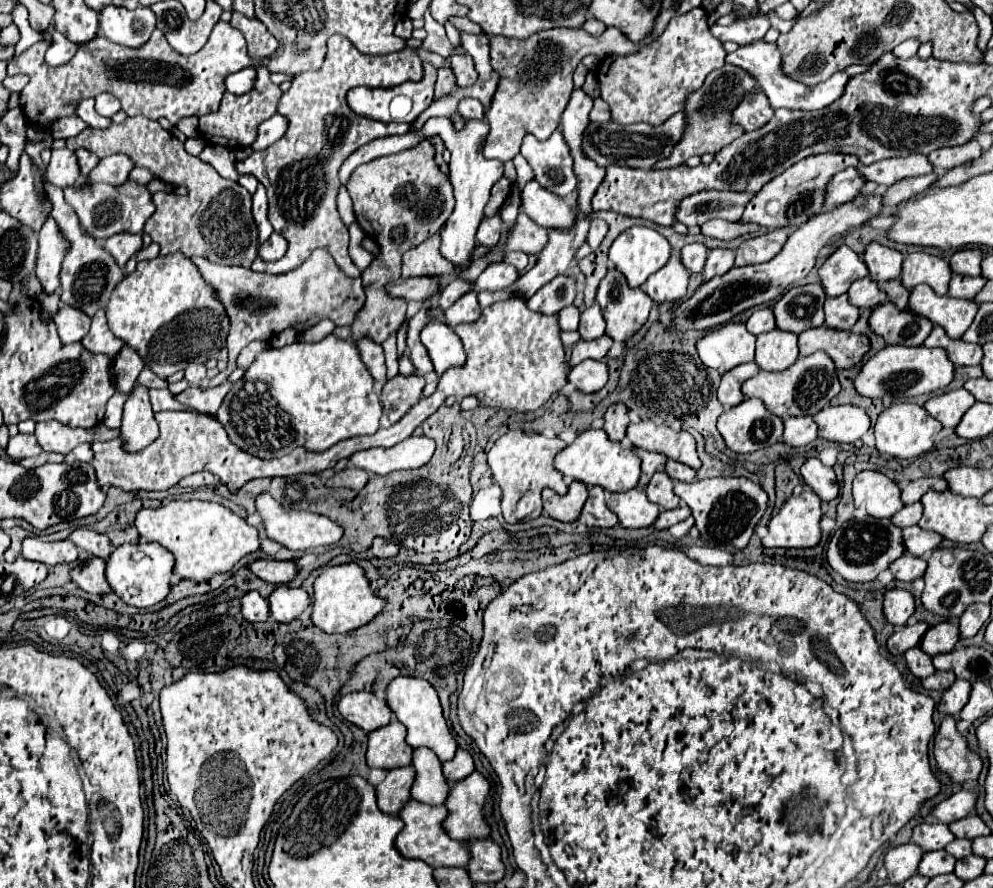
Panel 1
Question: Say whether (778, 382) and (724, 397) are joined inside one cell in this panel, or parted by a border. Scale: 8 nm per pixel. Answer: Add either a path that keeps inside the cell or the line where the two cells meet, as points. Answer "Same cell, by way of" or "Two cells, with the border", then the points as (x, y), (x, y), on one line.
Two cells, with the border (745, 398), (741, 390), (742, 385), (748, 379), (751, 379), (752, 377), (758, 375), (758, 373), (761, 370)

